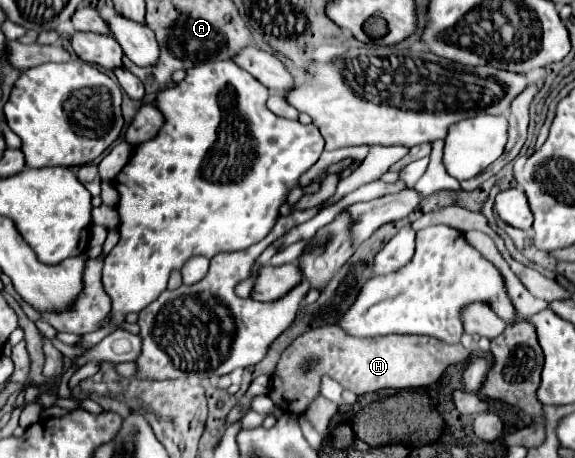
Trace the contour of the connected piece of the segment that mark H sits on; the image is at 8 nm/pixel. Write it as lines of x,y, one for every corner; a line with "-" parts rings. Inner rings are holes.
326,325
296,337
284,349
272,373
272,389
268,397
274,401
276,407
294,415
304,415
312,401
320,397
322,375
332,377
344,389
350,389
356,395
364,395
380,389
418,389
432,385
450,365
462,363
466,359
468,349
464,349
460,343
450,345
424,335
384,335
368,339
348,335
338,325
-
306,359
318,359
318,363
306,375
300,375
300,365

